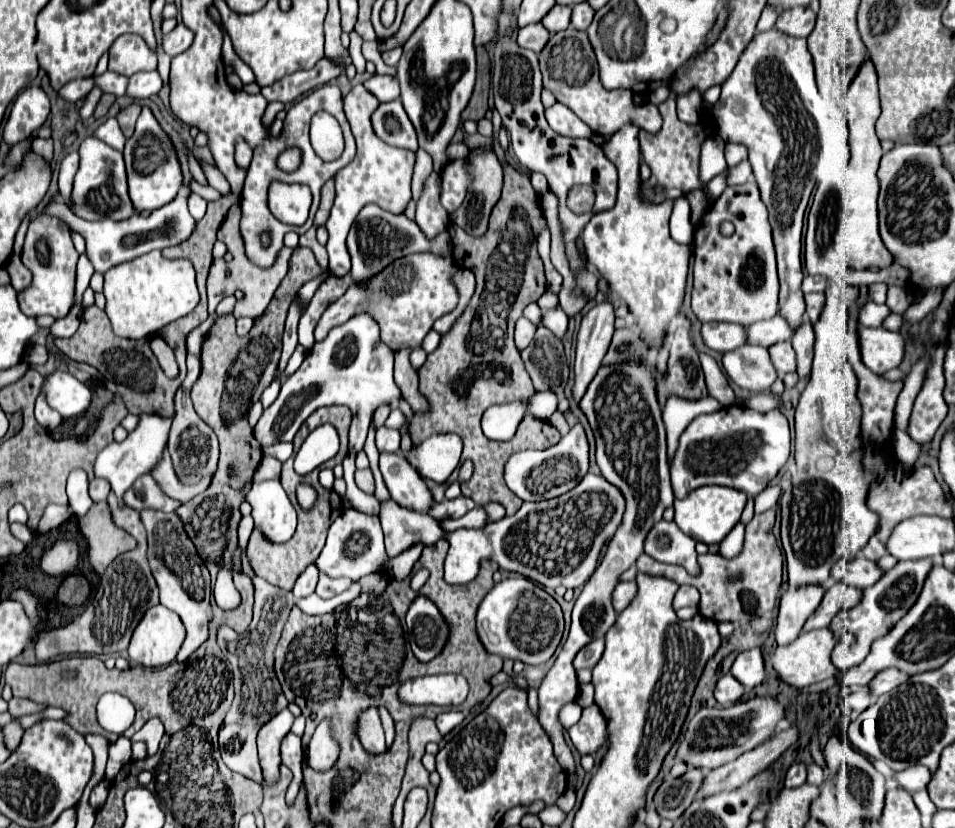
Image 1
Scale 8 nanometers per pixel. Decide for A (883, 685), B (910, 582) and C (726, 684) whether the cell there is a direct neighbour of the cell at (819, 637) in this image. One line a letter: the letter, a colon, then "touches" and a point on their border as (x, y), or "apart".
A: apart
B: touches (833, 649)
C: apart

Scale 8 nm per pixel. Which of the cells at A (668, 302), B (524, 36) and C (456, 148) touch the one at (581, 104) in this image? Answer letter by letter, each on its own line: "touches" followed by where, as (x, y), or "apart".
A: touches (624, 126)
B: touches (545, 44)
C: apart

